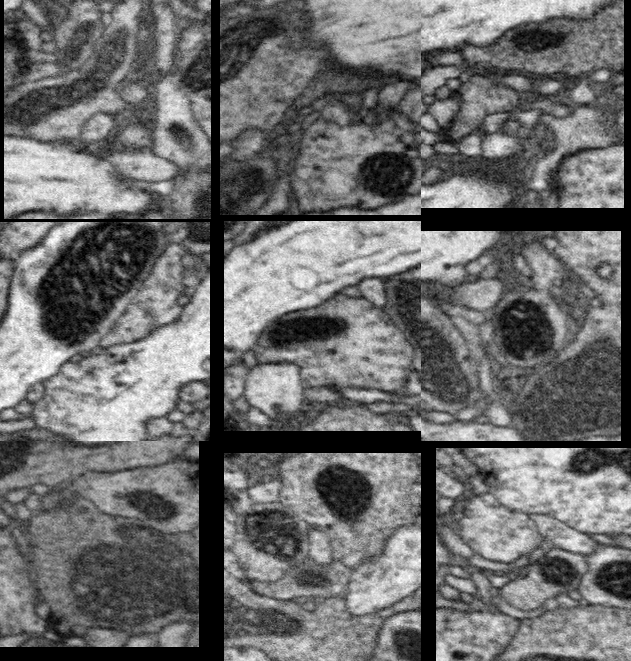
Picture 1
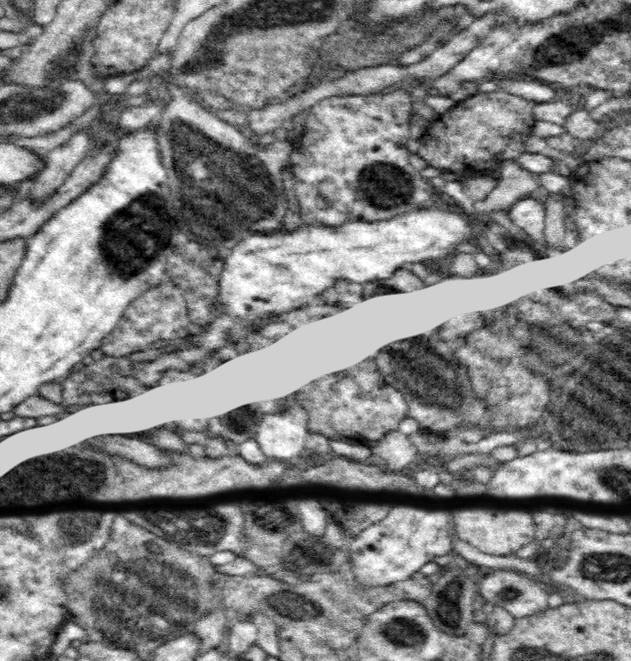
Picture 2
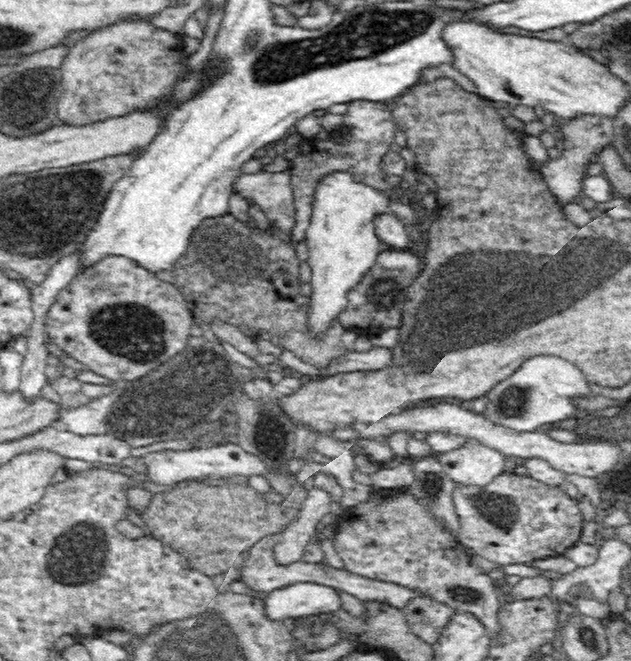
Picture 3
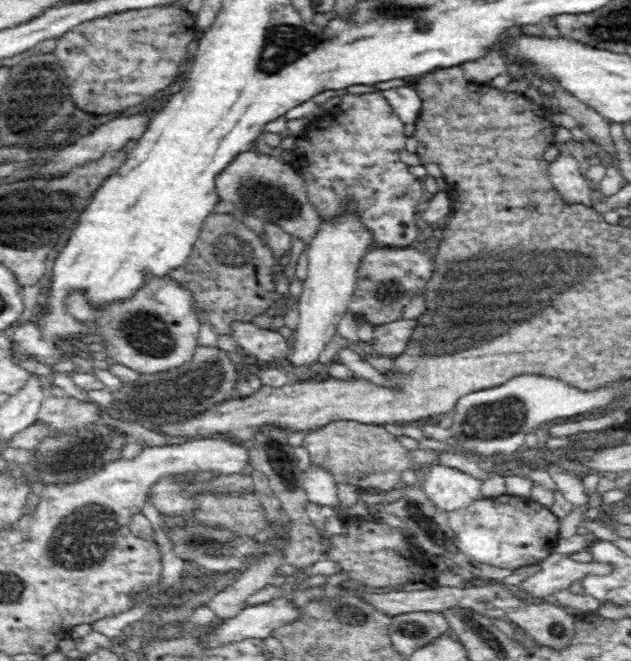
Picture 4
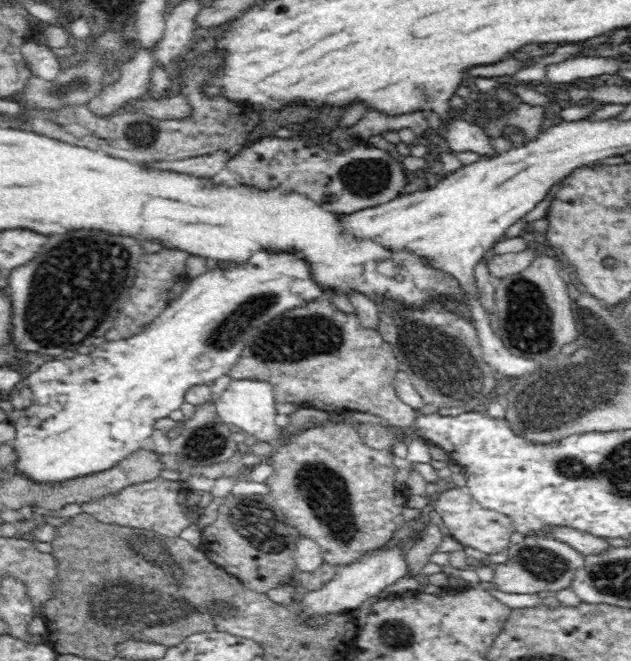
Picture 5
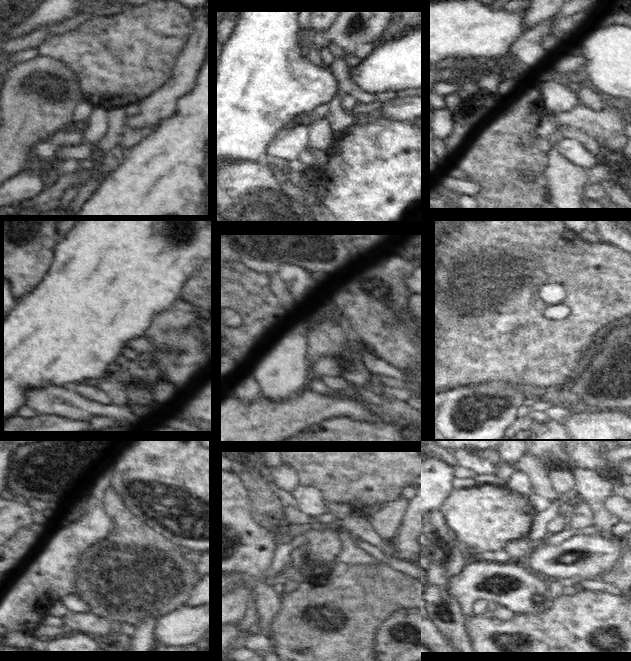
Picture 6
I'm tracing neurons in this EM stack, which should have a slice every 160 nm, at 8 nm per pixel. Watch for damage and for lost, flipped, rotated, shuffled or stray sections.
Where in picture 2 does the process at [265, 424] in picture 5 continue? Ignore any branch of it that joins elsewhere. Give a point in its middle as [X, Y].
[283, 436]

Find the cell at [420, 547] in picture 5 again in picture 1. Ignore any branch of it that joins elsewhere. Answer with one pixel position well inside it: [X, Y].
[95, 570]

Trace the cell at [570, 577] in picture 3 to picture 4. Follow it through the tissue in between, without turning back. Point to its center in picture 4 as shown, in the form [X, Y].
[630, 582]

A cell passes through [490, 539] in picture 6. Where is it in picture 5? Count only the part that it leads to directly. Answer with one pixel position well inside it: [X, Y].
[471, 525]

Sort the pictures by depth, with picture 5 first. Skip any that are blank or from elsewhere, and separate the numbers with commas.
5, 1, 2, 6, 4, 3

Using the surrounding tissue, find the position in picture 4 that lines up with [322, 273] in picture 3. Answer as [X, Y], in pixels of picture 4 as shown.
[331, 263]

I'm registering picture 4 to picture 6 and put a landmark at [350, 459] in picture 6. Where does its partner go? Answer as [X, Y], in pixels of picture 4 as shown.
[348, 457]

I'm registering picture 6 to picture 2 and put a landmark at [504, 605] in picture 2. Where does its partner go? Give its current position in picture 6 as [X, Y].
[492, 590]

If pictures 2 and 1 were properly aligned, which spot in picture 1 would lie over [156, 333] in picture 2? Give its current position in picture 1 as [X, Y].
[159, 333]

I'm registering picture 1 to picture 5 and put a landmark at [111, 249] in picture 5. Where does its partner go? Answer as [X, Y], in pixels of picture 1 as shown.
[110, 250]

